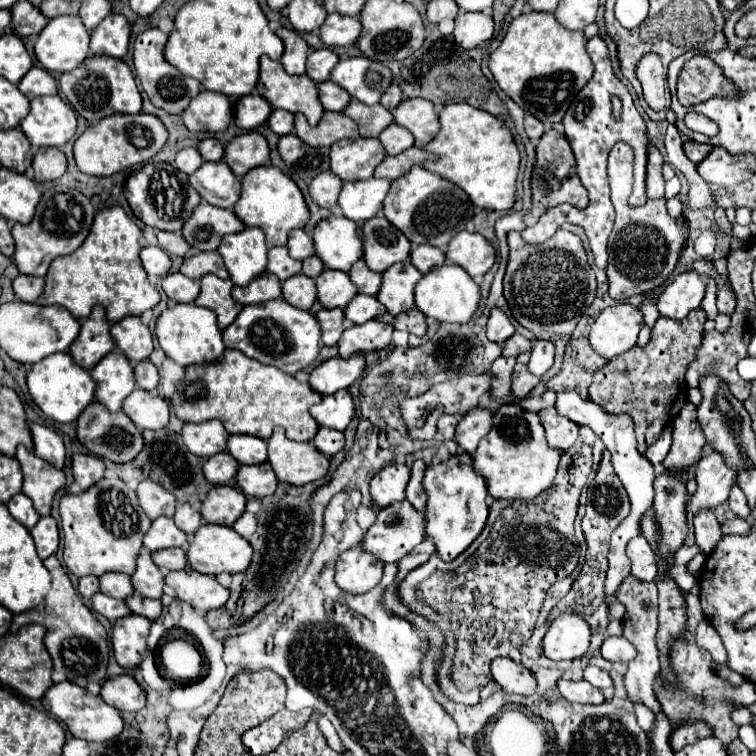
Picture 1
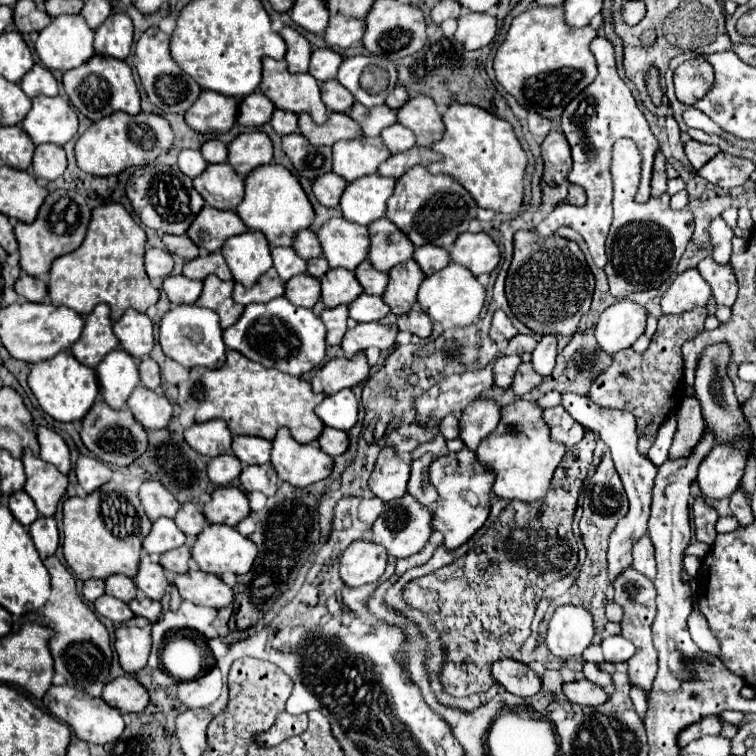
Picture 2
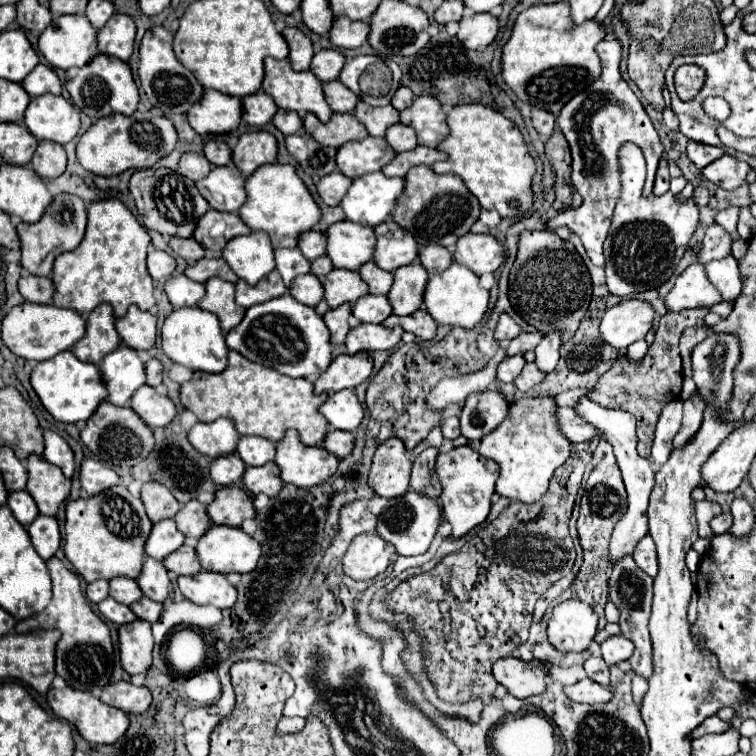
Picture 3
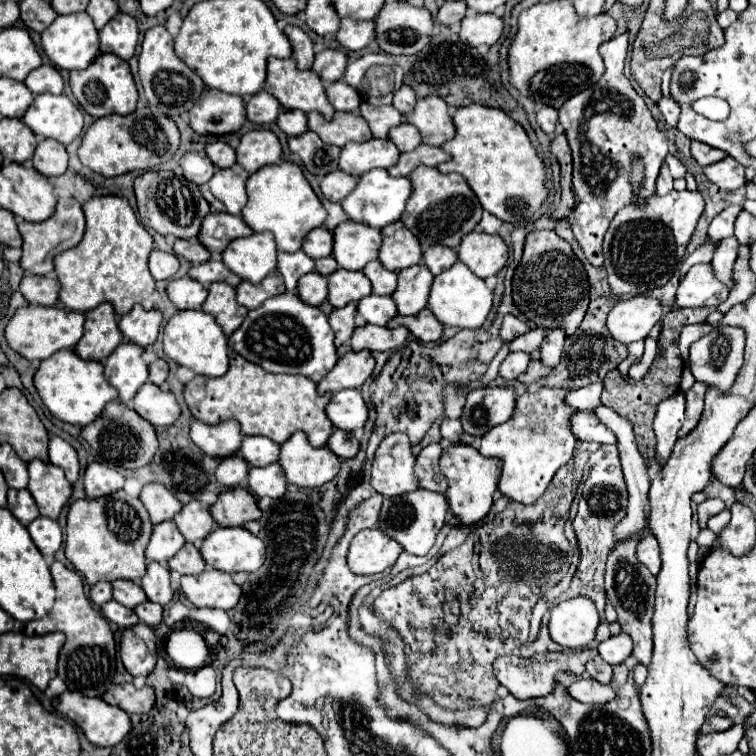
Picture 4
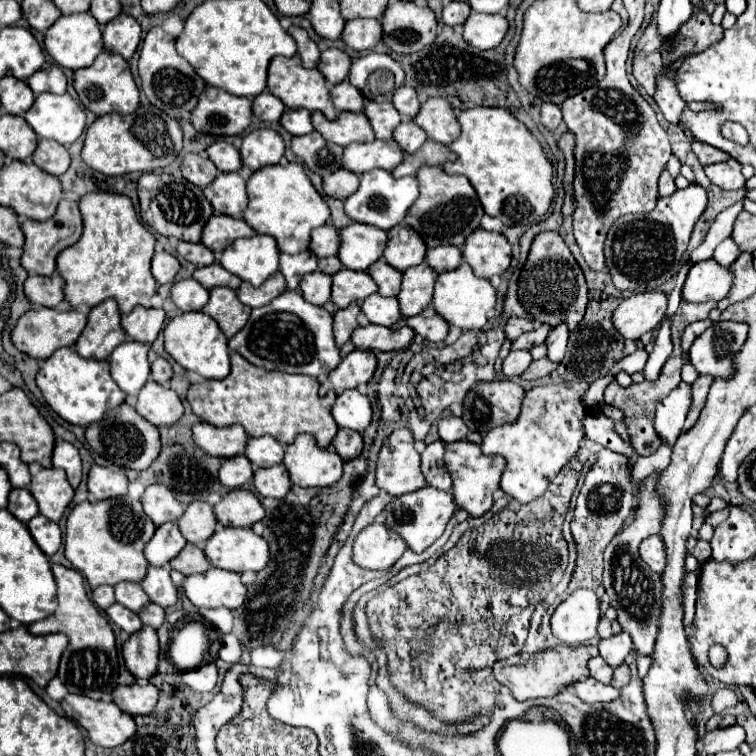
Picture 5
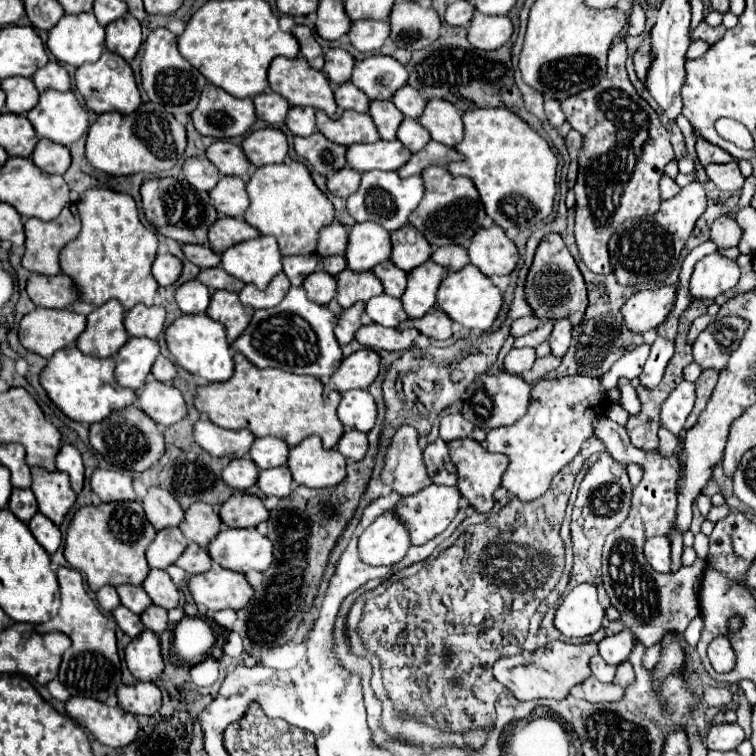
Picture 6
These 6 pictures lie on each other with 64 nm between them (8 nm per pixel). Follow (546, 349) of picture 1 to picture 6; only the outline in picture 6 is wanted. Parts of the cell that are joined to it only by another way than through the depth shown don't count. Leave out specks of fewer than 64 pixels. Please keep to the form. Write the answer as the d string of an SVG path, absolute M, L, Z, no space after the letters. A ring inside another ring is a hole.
M560 318L554 324L554 330L550 334L550 348L554 356L564 356L570 348L570 340L572 340L572 324L568 318Z

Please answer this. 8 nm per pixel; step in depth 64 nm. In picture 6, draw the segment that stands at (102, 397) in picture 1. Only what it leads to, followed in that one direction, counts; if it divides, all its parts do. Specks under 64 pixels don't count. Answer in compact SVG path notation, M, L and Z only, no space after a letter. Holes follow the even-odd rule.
M146 336L130 338L114 356L116 360L116 382L126 388L140 390L146 374L150 372L154 360L160 354L160 346L156 340L148 340Z

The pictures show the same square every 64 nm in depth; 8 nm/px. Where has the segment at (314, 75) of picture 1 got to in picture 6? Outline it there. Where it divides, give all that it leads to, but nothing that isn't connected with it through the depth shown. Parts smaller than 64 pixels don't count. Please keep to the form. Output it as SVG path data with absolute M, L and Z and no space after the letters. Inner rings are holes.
M332 48L332 50L326 52L324 60L326 60L324 74L330 78L330 82L334 86L350 82L352 68L354 68L354 58L352 58L350 52L346 52L342 48Z

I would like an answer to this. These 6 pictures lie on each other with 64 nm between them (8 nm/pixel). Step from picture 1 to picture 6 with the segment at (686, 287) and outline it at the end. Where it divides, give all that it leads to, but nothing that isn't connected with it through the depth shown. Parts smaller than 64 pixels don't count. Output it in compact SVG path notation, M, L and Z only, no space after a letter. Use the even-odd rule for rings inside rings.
M712 252L696 262L690 292L694 298L708 298L714 300L720 292L734 288L740 278L740 266L736 260L724 260L720 252Z

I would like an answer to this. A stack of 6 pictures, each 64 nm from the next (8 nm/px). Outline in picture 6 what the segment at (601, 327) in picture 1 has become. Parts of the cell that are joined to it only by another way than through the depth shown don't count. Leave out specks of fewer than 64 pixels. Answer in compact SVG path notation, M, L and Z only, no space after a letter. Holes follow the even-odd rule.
M660 286L656 290L642 290L628 298L622 306L624 322L632 332L648 332L658 328L676 302L676 286Z

